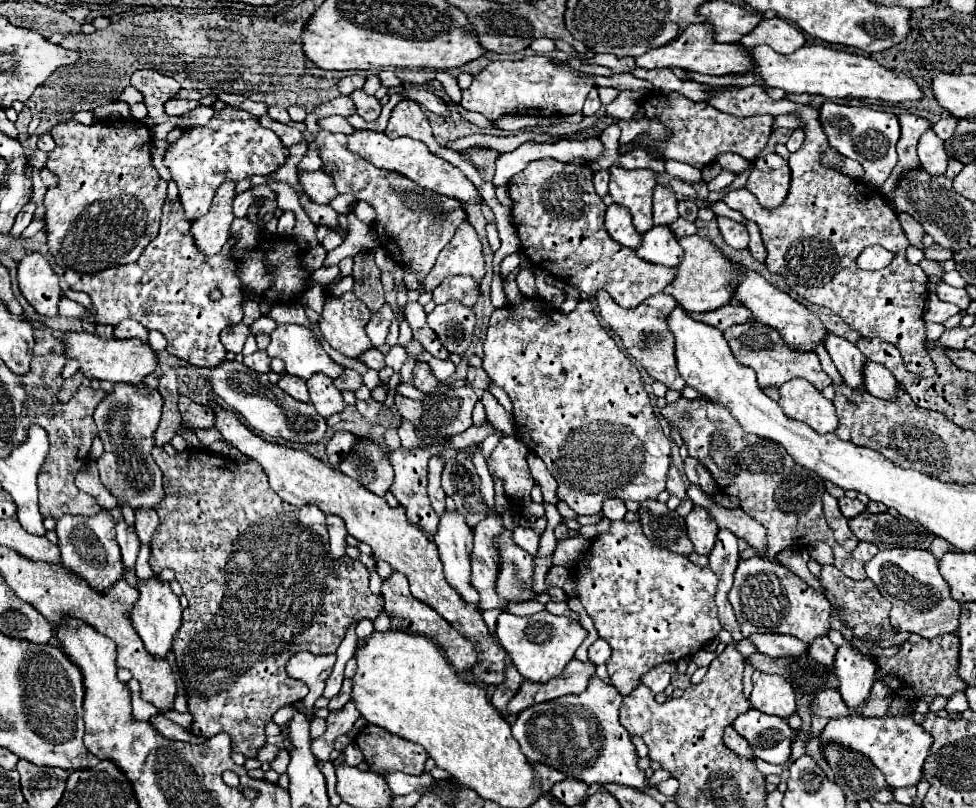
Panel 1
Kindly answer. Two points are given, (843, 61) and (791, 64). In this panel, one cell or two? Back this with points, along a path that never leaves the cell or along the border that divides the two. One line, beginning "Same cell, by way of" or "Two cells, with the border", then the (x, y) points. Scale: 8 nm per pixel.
Same cell, by way of (808, 70)

